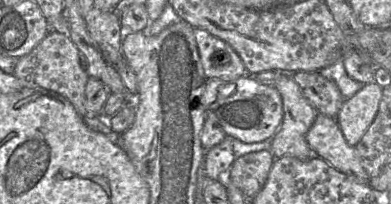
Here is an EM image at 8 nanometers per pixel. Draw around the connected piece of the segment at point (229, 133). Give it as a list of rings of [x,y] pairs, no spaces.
[[[247,73],[233,80],[208,79],[201,98],[206,117],[214,115],[227,137],[243,143],[271,140],[283,119],[283,103],[274,86],[263,85]]]

